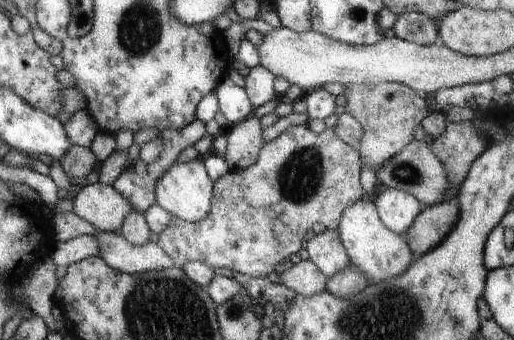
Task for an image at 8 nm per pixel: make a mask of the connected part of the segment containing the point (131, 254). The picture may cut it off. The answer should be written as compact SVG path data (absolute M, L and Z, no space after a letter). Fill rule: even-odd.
M93 230L92 237L99 248L97 255L117 272L133 274L166 269L174 264L173 259L161 250L158 242L147 241L137 246L116 231Z

